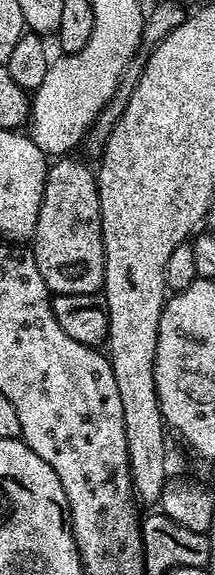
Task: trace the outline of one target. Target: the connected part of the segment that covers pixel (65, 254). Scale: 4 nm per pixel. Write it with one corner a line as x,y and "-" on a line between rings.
60,158
49,167
48,177
44,183
44,193
42,194
42,206
38,210
38,226
36,235
30,241
30,251
36,260
38,270
42,270
42,278
46,282
49,293
52,294
90,294
91,292
100,292
104,287
104,243
102,242
102,226
100,225
100,195
96,185
98,176
95,171
92,172
80,160
68,160
72,158

